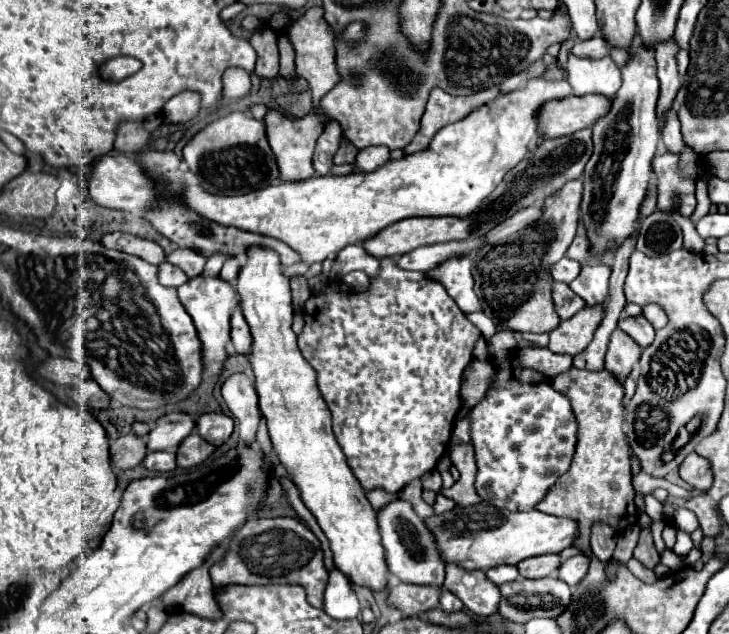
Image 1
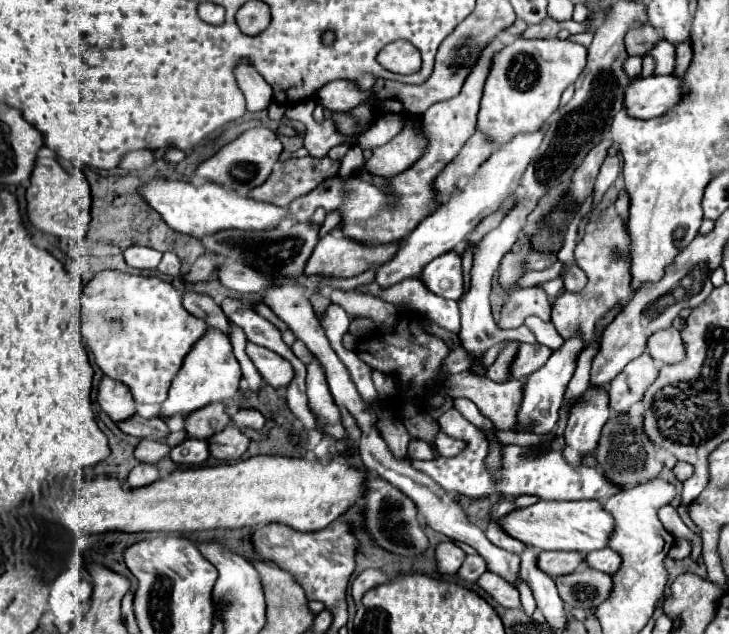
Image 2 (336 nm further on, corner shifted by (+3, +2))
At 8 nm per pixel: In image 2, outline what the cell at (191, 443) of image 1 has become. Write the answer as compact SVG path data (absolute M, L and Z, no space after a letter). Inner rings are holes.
M225 427L207 439L210 456L222 461L238 461L249 447L249 437L245 437L235 427Z

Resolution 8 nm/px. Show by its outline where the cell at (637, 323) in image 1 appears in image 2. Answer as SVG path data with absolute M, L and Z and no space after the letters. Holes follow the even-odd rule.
M673 327L653 333L647 339L647 351L655 361L663 361L663 363L677 363L685 357L681 335Z

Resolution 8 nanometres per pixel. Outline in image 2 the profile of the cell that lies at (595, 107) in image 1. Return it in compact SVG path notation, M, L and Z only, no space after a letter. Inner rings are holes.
M673 75L639 77L625 89L623 109L629 117L651 119L669 111L677 103L677 95L681 95L681 81Z

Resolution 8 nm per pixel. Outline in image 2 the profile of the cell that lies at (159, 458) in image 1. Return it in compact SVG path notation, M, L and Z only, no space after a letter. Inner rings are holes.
M185 439L183 443L179 443L177 447L171 449L169 453L171 461L175 465L183 465L183 467L195 467L207 461L209 451L205 447L205 441L197 441L197 439Z

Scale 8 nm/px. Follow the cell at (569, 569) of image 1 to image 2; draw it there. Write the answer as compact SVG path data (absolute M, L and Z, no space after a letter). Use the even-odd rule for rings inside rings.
M601 549L601 551L591 551L585 555L585 563L591 567L591 569L597 569L597 571L603 571L603 573L615 573L621 565L621 557L611 551L611 549Z

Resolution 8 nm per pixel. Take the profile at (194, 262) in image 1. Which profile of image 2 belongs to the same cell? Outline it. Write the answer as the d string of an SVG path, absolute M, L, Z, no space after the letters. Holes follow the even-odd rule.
M163 253L163 259L161 259L157 271L163 273L163 275L169 275L169 277L177 277L179 271L181 271L179 257L175 253Z

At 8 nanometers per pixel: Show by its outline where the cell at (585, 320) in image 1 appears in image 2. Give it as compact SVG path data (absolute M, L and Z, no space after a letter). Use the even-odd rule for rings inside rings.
M521 345L521 351L517 353L517 359L513 363L513 377L527 379L533 371L543 367L543 363L549 359L553 351L543 345Z

